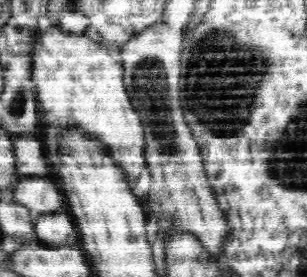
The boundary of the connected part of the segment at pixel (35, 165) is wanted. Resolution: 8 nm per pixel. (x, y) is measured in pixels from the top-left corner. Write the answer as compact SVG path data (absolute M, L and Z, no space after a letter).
M30 136L16 138L16 156L18 156L18 170L22 170L24 176L28 174L46 176L50 170L44 144L36 138L30 138Z

